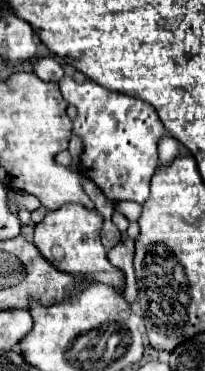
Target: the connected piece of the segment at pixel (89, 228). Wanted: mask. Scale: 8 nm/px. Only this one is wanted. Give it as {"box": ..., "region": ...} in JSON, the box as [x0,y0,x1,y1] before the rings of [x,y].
{"box":[34,204,124,286],"region":[[[64,204],[54,212],[46,212],[44,220],[34,230],[34,246],[40,254],[60,272],[80,276],[88,282],[102,282],[112,286],[124,284],[124,272],[114,268],[106,260],[106,250],[100,242],[102,216],[94,210],[86,210],[80,204]]]}

